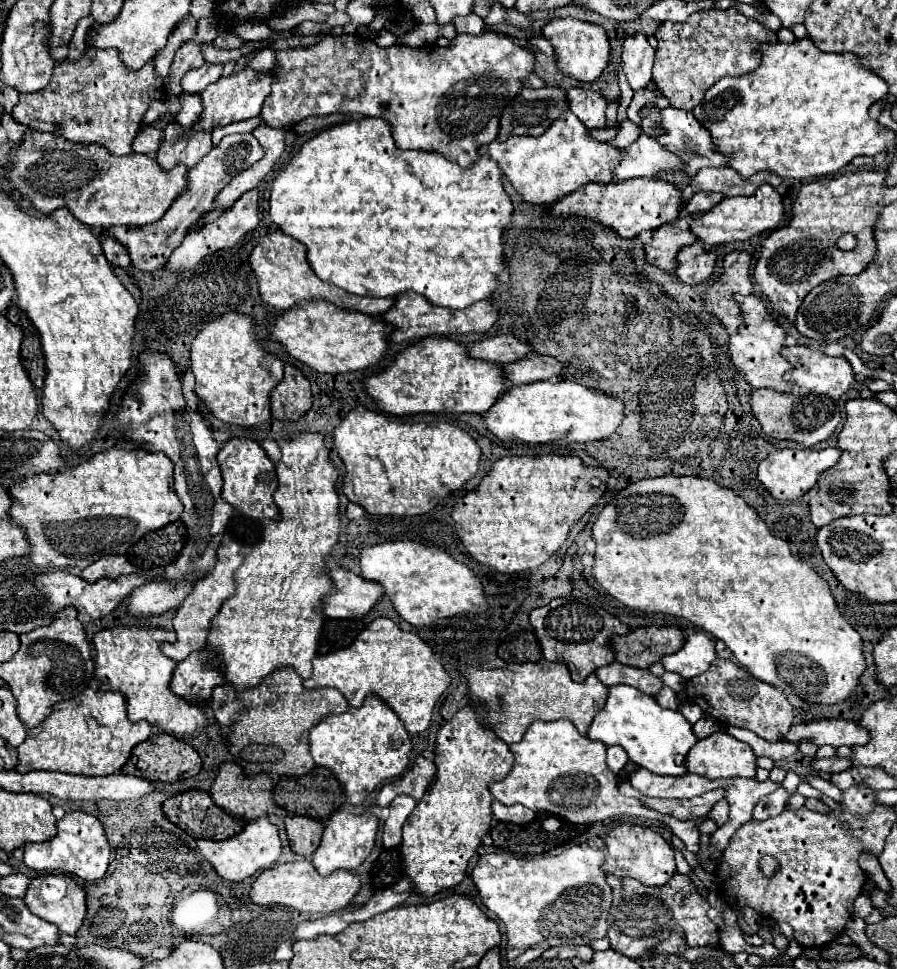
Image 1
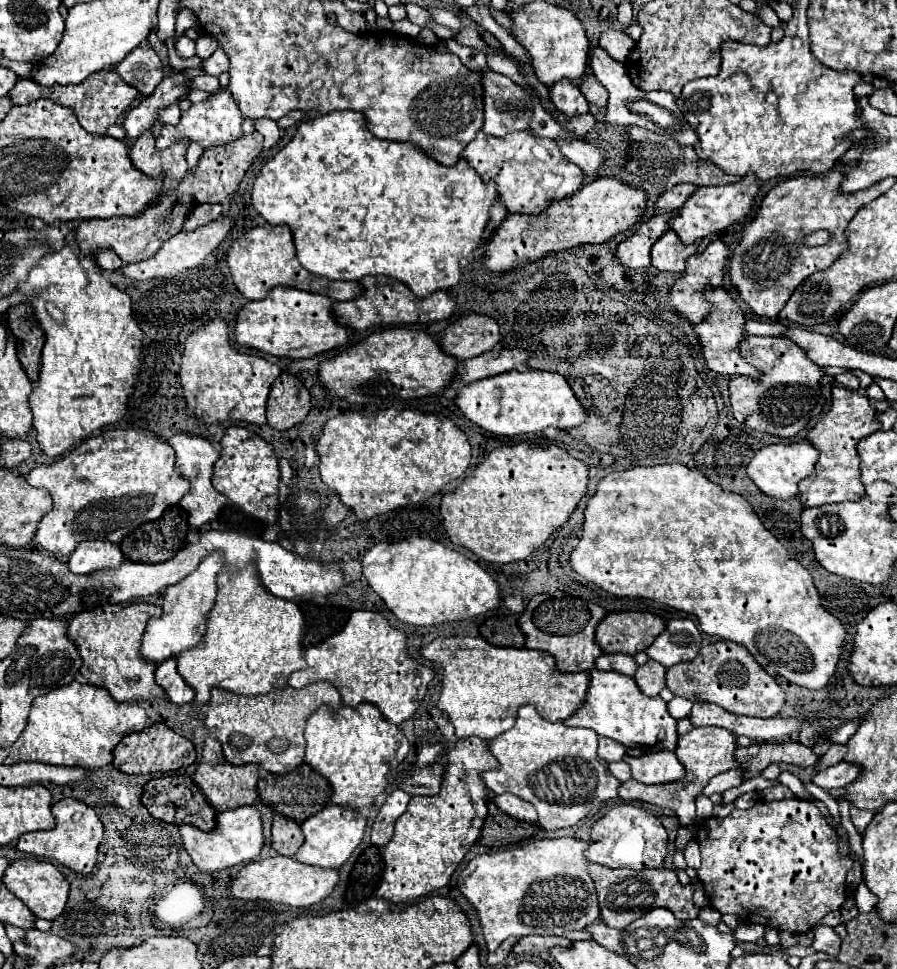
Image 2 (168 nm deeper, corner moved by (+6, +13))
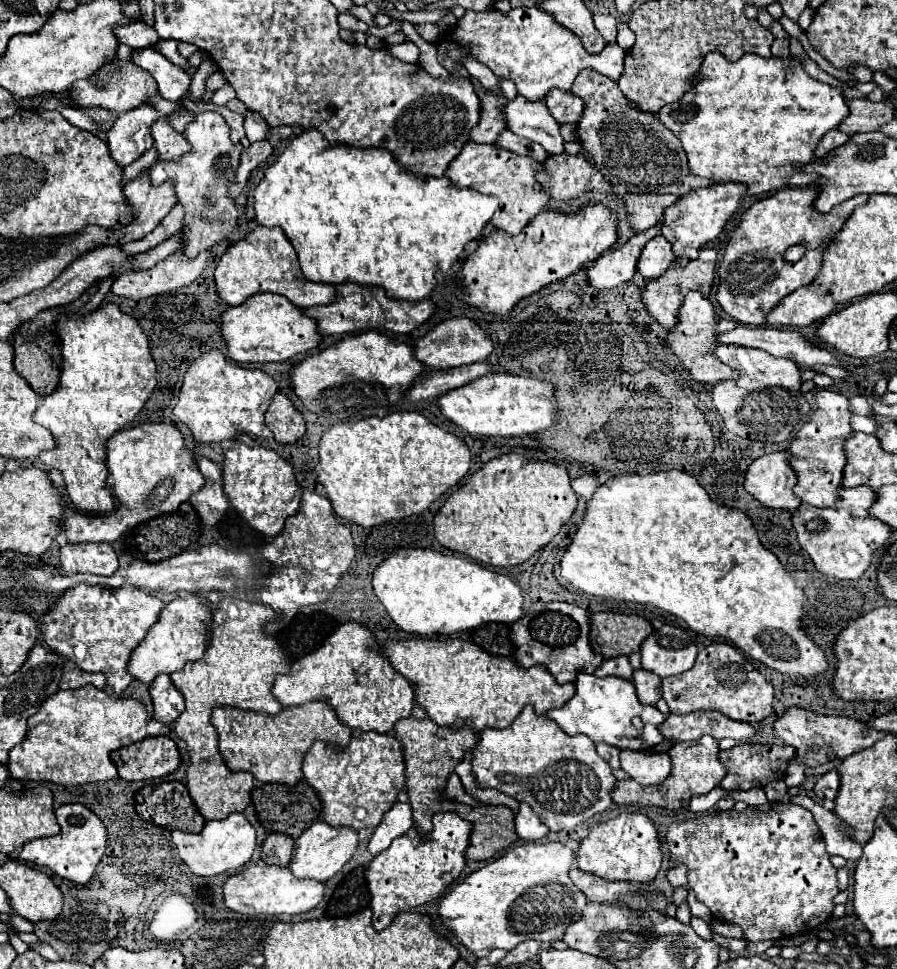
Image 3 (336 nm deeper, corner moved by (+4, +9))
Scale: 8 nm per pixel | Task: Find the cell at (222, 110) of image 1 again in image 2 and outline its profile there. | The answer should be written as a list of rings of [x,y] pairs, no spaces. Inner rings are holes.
[[[223,88],[221,92],[213,92],[209,100],[199,102],[199,104],[191,104],[189,110],[185,110],[181,114],[179,124],[171,126],[165,124],[161,130],[161,136],[157,138],[157,150],[163,150],[165,146],[171,146],[179,140],[187,140],[187,142],[195,142],[199,144],[203,150],[209,150],[213,146],[225,146],[233,140],[237,140],[243,132],[241,132],[241,122],[243,116],[239,112],[239,108],[235,106],[235,100],[231,98],[231,94],[227,94],[227,88]]]

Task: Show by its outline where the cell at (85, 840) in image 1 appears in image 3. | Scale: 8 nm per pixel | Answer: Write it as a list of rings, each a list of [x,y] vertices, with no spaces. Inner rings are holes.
[[[63,804],[55,810],[55,814],[57,814],[57,822],[61,826],[61,832],[57,836],[37,838],[37,840],[27,842],[21,850],[21,858],[25,862],[55,870],[55,874],[59,874],[61,878],[67,878],[71,882],[87,884],[89,878],[93,876],[95,866],[99,864],[99,860],[105,852],[105,846],[107,846],[105,826],[89,808],[85,808],[81,804]]]

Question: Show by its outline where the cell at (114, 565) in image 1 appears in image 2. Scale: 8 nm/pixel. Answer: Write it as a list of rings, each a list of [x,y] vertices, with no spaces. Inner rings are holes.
[[[109,540],[79,542],[75,552],[69,556],[69,570],[75,574],[91,574],[103,568],[119,568],[123,562],[121,548]]]

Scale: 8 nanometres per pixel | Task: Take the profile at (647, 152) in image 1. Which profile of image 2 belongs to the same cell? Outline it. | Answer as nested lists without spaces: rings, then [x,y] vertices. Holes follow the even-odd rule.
[[[555,138],[563,156],[577,164],[585,174],[595,176],[601,168],[601,148],[591,142],[581,142],[575,138]]]

